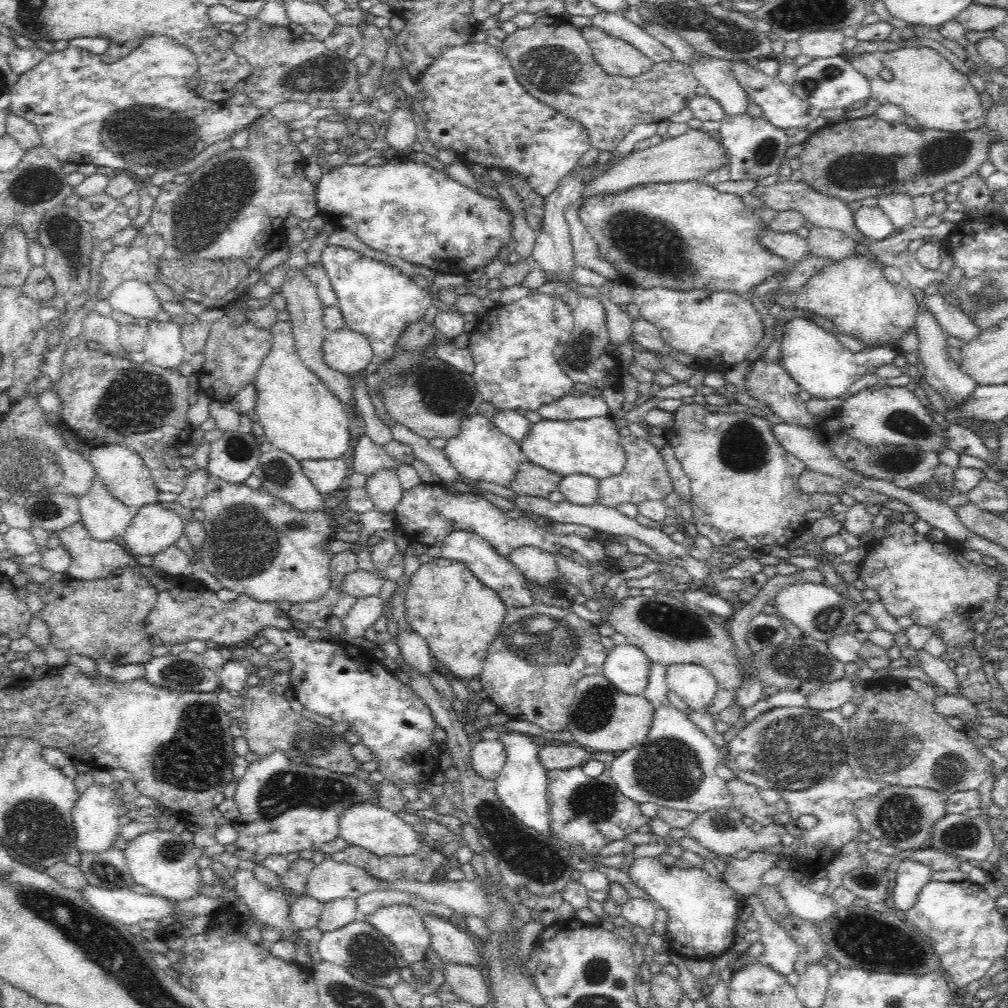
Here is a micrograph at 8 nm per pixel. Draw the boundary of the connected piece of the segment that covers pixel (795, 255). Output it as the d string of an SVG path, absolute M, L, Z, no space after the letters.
M765 226L765 230L759 235L758 243L781 259L797 260L798 263L810 253L806 240L798 234L775 232L769 226Z

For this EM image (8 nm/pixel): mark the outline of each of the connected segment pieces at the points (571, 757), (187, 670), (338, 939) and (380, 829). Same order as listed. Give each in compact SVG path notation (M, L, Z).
M553 743L539 749L538 760L545 769L566 770L585 765L592 757L584 747L574 744Z
M190 651L151 657L145 664L144 679L154 686L180 693L211 693L220 686L218 673L206 668L203 654Z
M364 920L352 921L344 928L325 932L319 942L318 950L323 961L344 967L360 982L378 988L391 989L396 986L402 980L400 970L408 965L390 940Z
M358 802L348 806L338 818L339 836L348 845L356 846L375 856L409 856L420 847L418 832L394 811L382 808L376 802Z

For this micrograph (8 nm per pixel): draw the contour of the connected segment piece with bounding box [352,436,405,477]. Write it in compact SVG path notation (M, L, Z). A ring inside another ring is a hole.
M362 436L354 448L353 469L361 475L372 476L382 469L388 471L397 470L405 465L392 458L382 445L377 445L368 436Z

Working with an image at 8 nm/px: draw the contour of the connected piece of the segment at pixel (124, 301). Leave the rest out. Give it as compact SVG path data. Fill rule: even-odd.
M148 280L126 281L108 294L110 308L120 310L134 318L156 320L158 314L164 314L164 301L158 298Z

